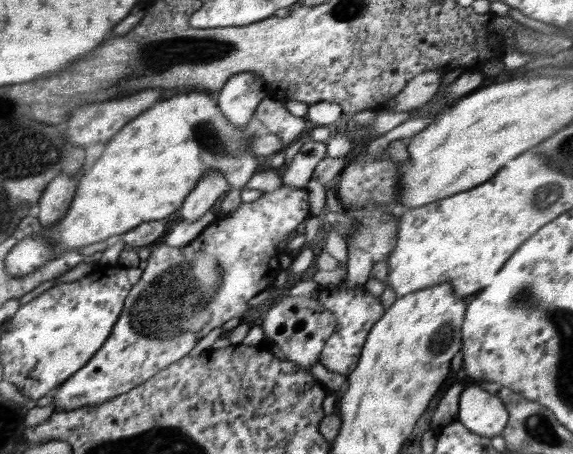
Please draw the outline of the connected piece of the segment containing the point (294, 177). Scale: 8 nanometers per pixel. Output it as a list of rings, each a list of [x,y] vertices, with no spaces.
[[[310,141],[303,143],[299,152],[289,164],[285,164],[280,173],[283,185],[305,187],[312,178],[317,163],[326,157],[326,143]]]

